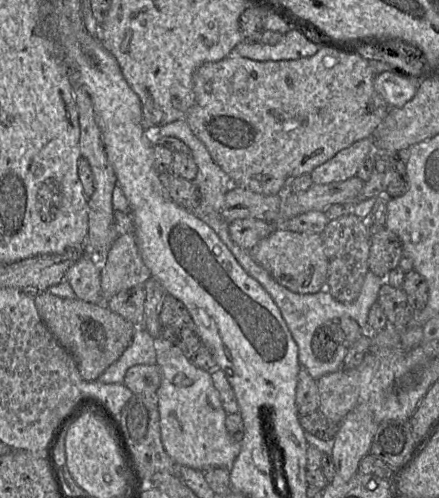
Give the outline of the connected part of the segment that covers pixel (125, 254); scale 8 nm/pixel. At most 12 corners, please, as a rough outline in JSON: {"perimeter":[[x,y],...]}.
{"perimeter":[[134,233],[99,260],[104,302],[152,277]]}

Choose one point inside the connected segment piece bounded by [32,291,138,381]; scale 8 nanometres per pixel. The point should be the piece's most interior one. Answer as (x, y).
(96, 337)

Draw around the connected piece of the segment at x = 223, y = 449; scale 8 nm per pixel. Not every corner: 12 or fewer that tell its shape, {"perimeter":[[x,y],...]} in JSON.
{"perimeter":[[159,342],[160,432],[176,465],[230,470],[241,443],[211,372]]}

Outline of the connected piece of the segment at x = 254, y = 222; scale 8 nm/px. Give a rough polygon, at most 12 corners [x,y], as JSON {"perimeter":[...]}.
{"perimeter":[[255,218],[230,222],[229,233],[249,251],[280,225]]}

